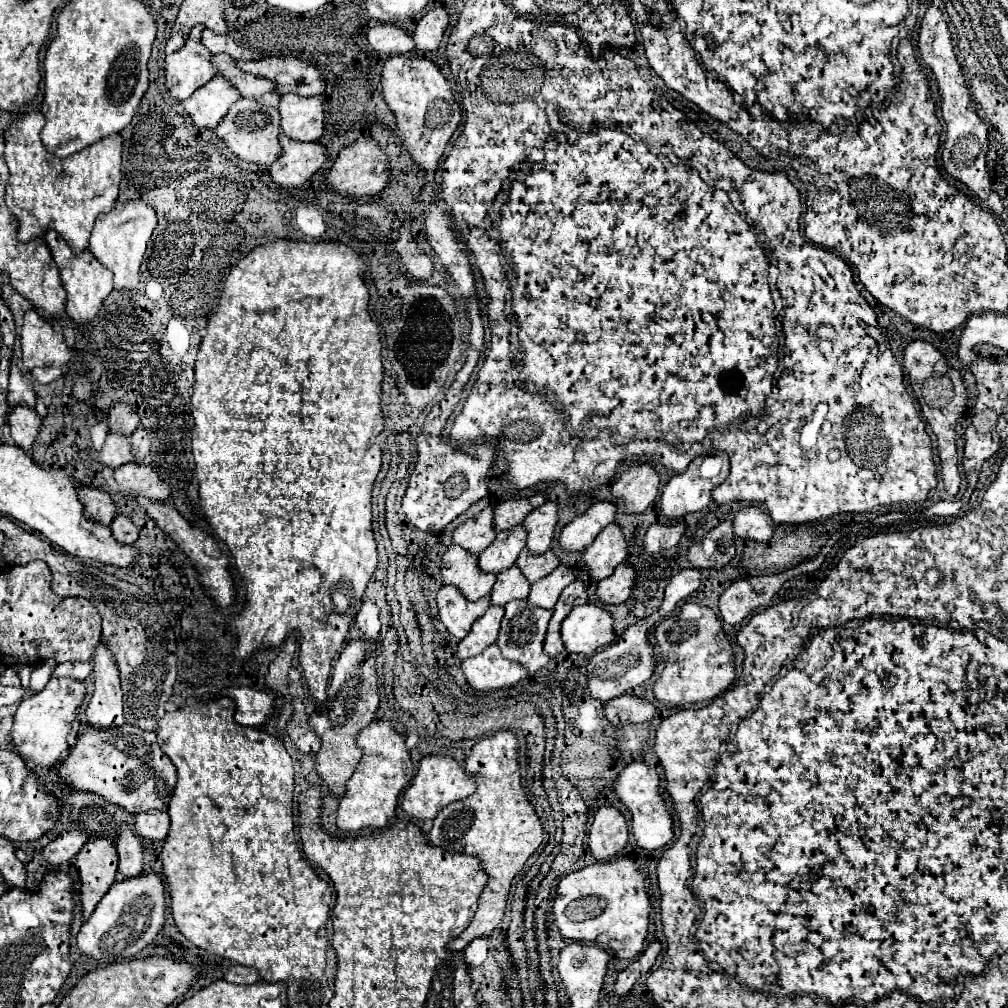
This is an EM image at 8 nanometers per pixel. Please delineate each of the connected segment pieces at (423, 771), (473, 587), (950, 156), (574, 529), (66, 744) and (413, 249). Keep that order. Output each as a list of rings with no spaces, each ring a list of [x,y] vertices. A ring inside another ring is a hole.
[[[428,754],[420,760],[418,774],[414,776],[414,780],[410,782],[410,786],[402,796],[402,810],[416,820],[428,822],[428,820],[434,820],[438,810],[442,810],[450,802],[468,798],[474,788],[476,788],[476,782],[464,772],[464,768],[454,758],[442,756],[442,754]]]
[[[452,544],[448,548],[448,552],[442,558],[442,564],[442,582],[456,584],[468,600],[478,600],[490,594],[496,582],[496,574],[480,572],[478,556],[464,552],[464,548],[460,548],[458,544]]]
[[[930,6],[926,10],[926,16],[920,24],[920,38],[918,38],[918,48],[922,62],[934,72],[940,88],[940,108],[942,108],[942,118],[946,122],[946,140],[944,140],[944,152],[942,152],[942,164],[946,172],[966,184],[976,196],[978,202],[984,202],[986,206],[990,200],[1000,200],[992,188],[992,178],[986,168],[986,154],[988,154],[988,126],[982,122],[982,118],[976,112],[976,104],[972,100],[970,90],[966,88],[964,82],[964,72],[956,60],[956,52],[952,46],[952,34],[948,28],[948,16],[936,8]]]
[[[596,502],[582,516],[574,518],[560,534],[560,546],[564,550],[584,550],[594,538],[614,522],[618,506],[614,502]]]
[[[50,678],[42,692],[36,692],[22,700],[18,712],[14,716],[12,726],[12,742],[14,750],[32,766],[52,766],[56,764],[64,752],[70,748],[70,734],[86,696],[86,686],[76,678]]]
[[[402,228],[400,240],[396,242],[396,250],[408,270],[414,270],[414,274],[422,276],[422,280],[428,280],[434,272],[434,262],[432,258],[416,246],[416,240],[408,228]]]

